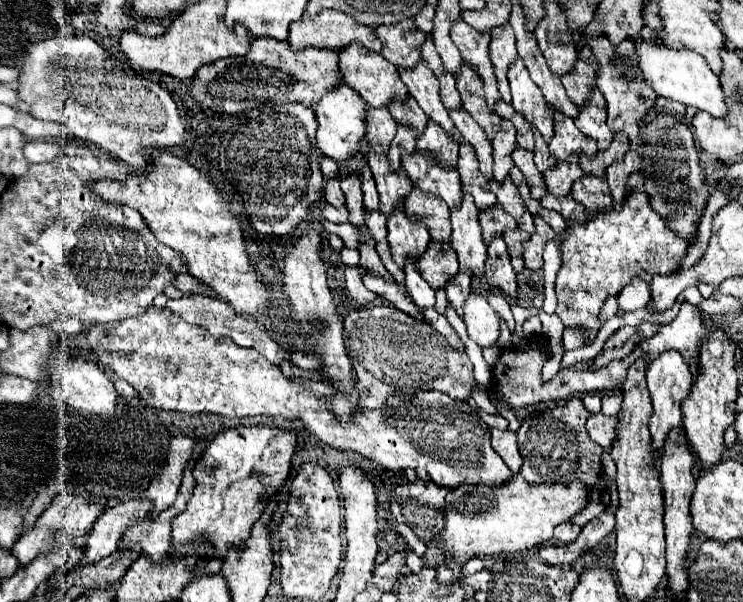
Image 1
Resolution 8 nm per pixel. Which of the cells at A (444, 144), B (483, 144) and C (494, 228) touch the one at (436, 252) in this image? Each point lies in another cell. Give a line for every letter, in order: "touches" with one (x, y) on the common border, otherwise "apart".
A: apart
B: apart
C: apart

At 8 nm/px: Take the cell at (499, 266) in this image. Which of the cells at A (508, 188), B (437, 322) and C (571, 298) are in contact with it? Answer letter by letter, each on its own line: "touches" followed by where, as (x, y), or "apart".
A: apart
B: apart
C: apart

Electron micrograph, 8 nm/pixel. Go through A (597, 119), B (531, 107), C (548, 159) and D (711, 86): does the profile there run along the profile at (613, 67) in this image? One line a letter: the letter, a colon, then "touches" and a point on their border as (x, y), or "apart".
A: touches (606, 109)
B: apart
C: apart
D: touches (640, 70)

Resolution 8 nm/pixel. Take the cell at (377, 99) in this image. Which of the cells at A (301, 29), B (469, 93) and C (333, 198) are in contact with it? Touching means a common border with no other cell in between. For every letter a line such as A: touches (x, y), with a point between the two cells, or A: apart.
A: touches (351, 43)
B: apart
C: apart

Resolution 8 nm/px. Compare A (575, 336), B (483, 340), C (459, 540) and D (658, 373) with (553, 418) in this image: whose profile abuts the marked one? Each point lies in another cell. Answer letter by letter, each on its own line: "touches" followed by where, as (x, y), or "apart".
A: apart
B: apart
C: touches (555, 481)
D: apart

